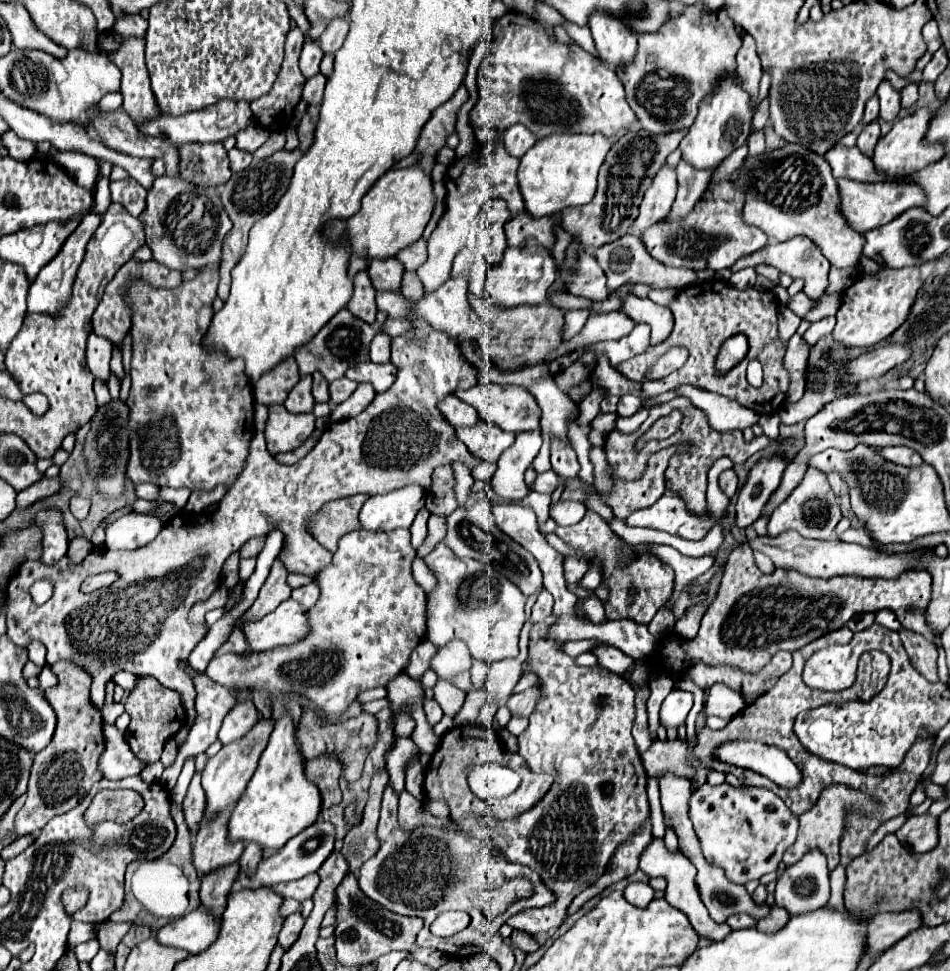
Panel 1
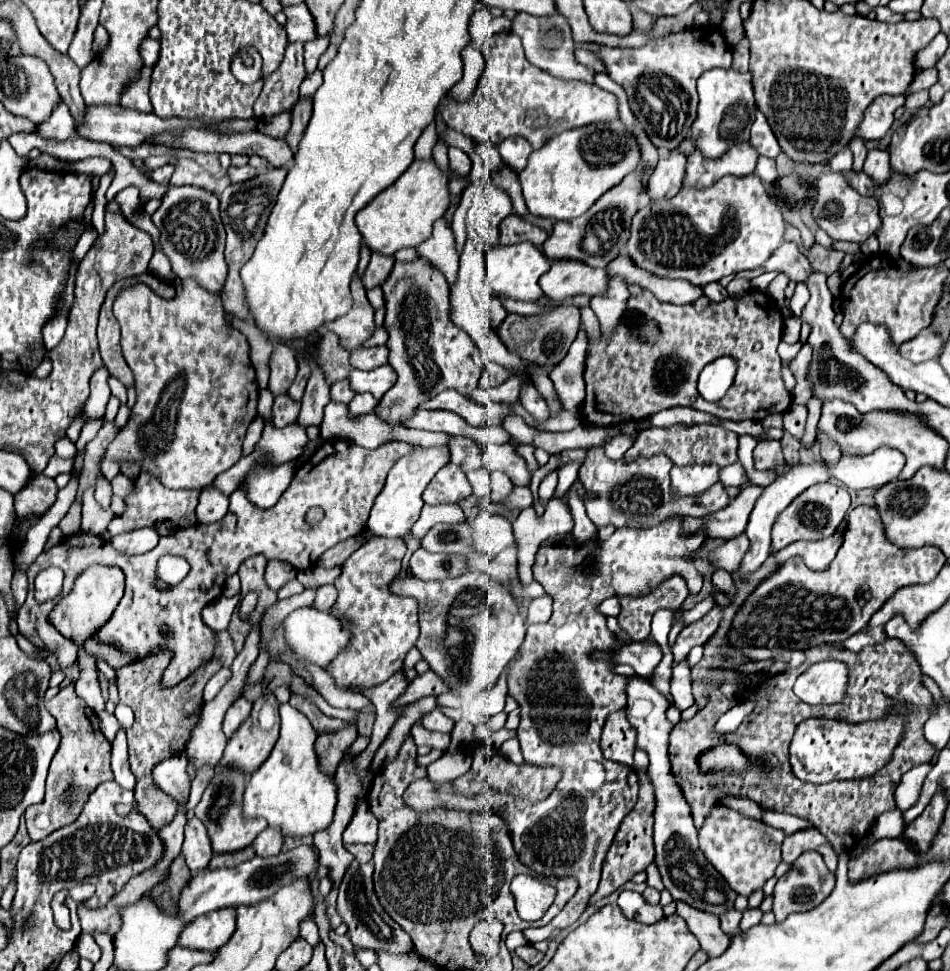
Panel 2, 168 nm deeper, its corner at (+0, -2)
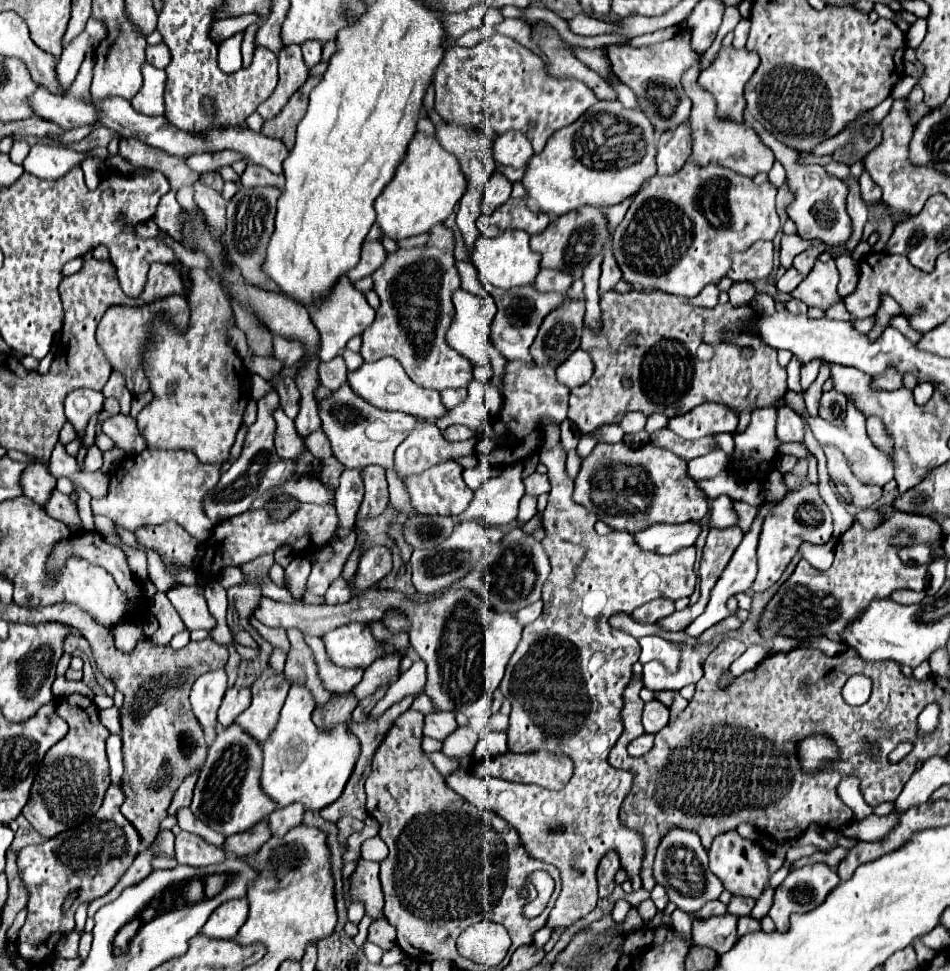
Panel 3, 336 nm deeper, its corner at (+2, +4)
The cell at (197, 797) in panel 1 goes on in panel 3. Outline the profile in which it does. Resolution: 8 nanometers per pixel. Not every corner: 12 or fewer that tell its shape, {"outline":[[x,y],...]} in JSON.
{"outline":[[196,834],[176,836],[176,860],[188,866],[224,862],[226,854]]}

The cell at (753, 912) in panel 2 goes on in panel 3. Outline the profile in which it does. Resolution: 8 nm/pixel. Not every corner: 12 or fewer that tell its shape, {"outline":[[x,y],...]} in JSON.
{"outline":[[750,916],[740,918],[738,936],[758,932],[760,922]]}

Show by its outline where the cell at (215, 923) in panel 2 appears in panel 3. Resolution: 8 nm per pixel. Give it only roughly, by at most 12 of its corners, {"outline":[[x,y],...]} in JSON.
{"outline":[[248,900],[216,908],[202,934],[230,940],[248,918]]}

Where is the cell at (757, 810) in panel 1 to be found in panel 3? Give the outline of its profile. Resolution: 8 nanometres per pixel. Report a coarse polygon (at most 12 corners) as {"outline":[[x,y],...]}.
{"outline":[[736,830],[712,842],[710,872],[732,896],[768,886],[762,850]]}

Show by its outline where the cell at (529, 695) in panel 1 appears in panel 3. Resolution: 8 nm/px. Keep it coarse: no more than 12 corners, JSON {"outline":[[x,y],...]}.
{"outline":[[494,714],[488,722],[490,732],[504,732],[508,716]]}

